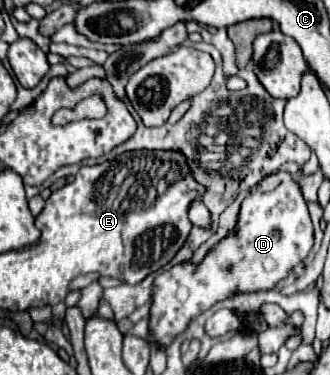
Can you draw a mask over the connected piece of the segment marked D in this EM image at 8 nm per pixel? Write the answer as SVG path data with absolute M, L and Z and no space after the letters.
M277 171L267 175L255 191L251 191L245 201L241 203L239 209L239 219L231 235L221 239L205 257L201 263L179 263L171 267L169 271L161 273L155 277L153 283L153 297L151 297L151 309L149 309L149 335L151 341L169 347L173 339L183 333L191 321L201 315L203 311L211 309L215 303L225 301L227 297L233 295L243 295L243 293L261 293L261 291L271 291L279 281L283 281L291 269L305 261L309 251L313 247L313 223L308 211L307 203L300 192L299 186L291 178L287 171Z

